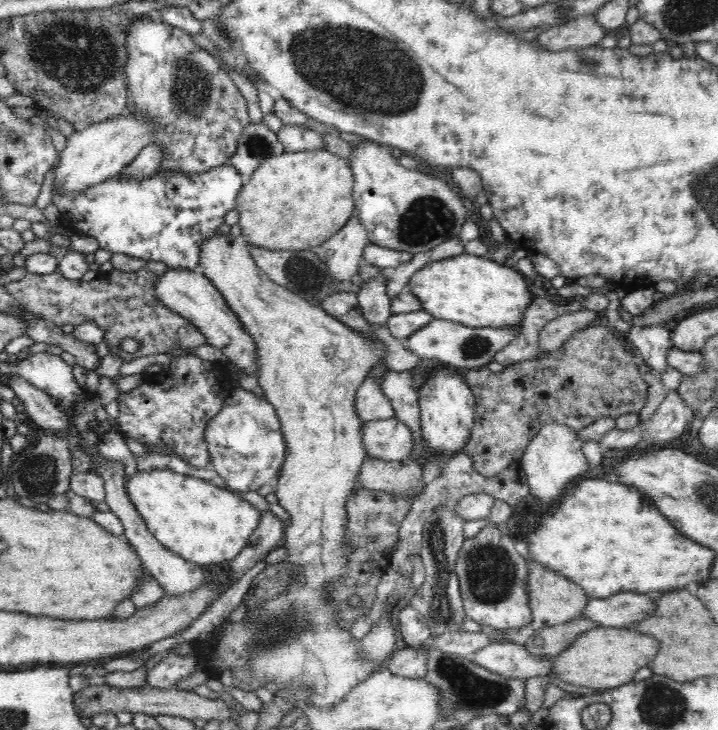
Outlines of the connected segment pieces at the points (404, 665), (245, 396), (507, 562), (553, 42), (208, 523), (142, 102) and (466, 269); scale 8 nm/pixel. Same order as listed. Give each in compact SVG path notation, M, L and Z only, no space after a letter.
M405 647L394 651L390 659L386 661L387 667L396 676L404 678L425 678L427 674L428 656L426 650L416 650Z
M242 386L228 393L220 412L207 424L205 439L211 468L224 478L228 487L241 493L257 491L264 484L274 483L288 454L274 405Z
M487 524L475 537L464 539L454 571L458 573L461 598L468 618L496 630L530 626L533 618L527 589L527 561L514 547L510 535L503 533L496 524Z
M594 14L579 15L564 25L546 27L535 39L552 51L584 48L600 42L608 31L598 23Z
M168 469L137 471L125 487L147 529L162 546L200 566L225 560L230 562L238 556L248 544L262 514L228 489Z
M152 16L139 17L133 22L127 36L127 49L128 60L125 66L125 81L127 84L128 109L131 112L135 112L135 114L139 114L139 116L144 116L144 119L148 119L148 121L154 123L156 129L154 129L153 132L153 134L155 134L153 143L159 144L163 148L163 159L159 164L161 172L171 172L172 174L178 174L178 172L183 172L184 174L202 174L202 172L208 172L208 170L215 166L228 164L230 158L236 154L238 140L240 140L242 130L246 129L248 124L251 124L251 120L248 115L246 99L244 99L244 96L240 93L240 90L236 87L236 84L232 81L228 72L222 68L222 62L214 55L211 55L208 51L195 44L194 41L192 41L192 37L184 32L184 29L166 24L162 21L156 22Z
M466 252L426 264L411 276L406 286L434 319L450 320L471 328L522 327L526 307L534 298L520 271L489 257Z

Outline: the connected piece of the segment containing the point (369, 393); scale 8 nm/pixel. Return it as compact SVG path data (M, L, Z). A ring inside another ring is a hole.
M366 378L356 392L355 407L360 420L388 420L394 418L395 412L391 402L382 391L381 380Z

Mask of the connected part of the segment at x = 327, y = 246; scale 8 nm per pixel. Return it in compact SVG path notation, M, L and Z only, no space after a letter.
M354 212L342 230L338 230L332 238L320 246L312 248L312 251L326 263L329 273L335 280L344 282L359 274L363 252L368 244L369 237L366 229Z

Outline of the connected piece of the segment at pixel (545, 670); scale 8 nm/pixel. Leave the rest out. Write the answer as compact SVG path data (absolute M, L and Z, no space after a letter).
M494 642L474 652L473 661L494 674L508 679L526 680L550 674L552 659L532 655L517 642Z

